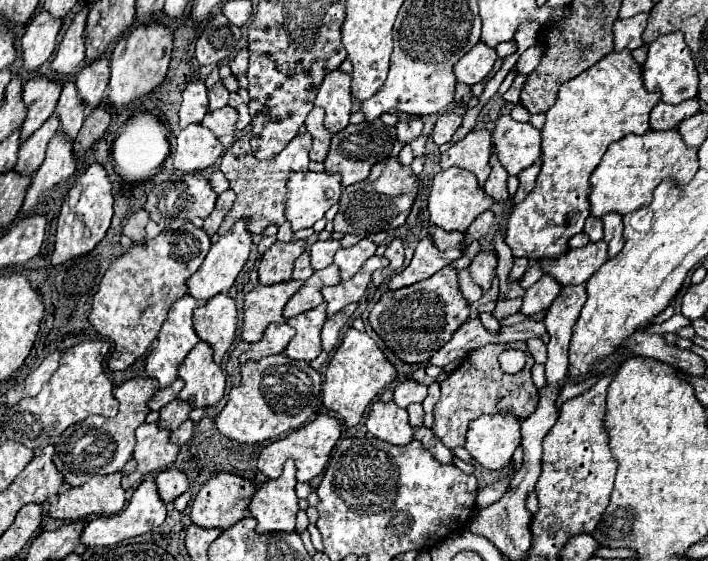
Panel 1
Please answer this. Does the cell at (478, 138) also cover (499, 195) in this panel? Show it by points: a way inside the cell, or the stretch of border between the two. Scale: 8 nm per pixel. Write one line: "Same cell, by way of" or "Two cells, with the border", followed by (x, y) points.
Two cells, with the border (483, 186), (485, 184), (485, 181), (487, 181), (487, 179), (489, 178), (491, 172), (489, 159), (491, 156), (491, 147), (493, 145)

